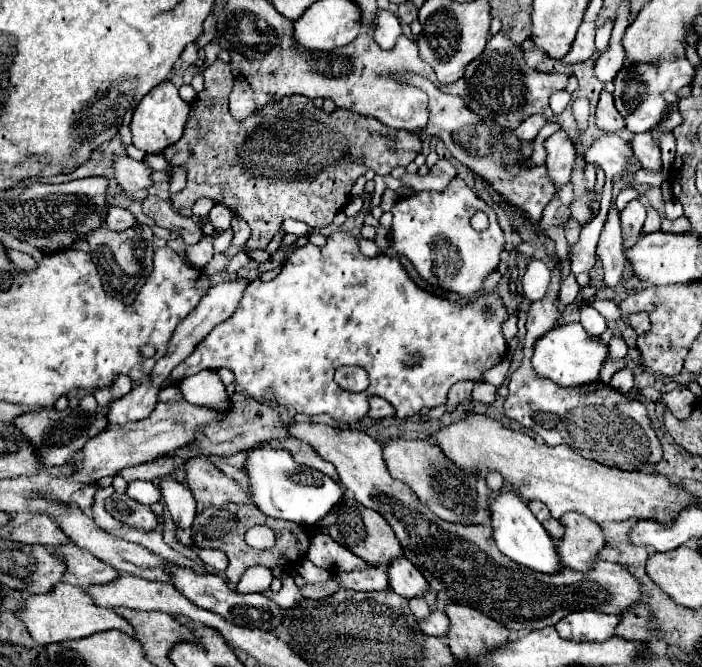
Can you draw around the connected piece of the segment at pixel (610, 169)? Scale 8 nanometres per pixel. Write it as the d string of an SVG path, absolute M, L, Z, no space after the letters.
M602 134L586 150L584 160L588 164L600 166L606 178L612 180L616 174L626 174L626 164L630 156L632 156L632 150L628 142L624 142L616 134Z

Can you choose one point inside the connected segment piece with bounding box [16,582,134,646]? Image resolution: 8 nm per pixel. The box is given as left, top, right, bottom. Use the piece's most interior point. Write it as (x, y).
(65, 613)

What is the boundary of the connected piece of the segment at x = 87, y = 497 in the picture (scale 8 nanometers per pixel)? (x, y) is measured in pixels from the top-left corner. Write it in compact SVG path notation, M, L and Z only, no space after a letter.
M84 486L82 490L78 490L78 492L72 494L72 503L78 508L82 508L84 512L90 512L92 496L94 496L94 488L92 486Z

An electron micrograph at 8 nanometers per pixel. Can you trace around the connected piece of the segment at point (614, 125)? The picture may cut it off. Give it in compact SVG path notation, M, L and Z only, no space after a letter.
M602 90L600 102L598 102L598 108L596 108L596 126L602 132L618 132L618 130L624 128L624 120L620 118L620 114L614 106L614 98L606 90Z

